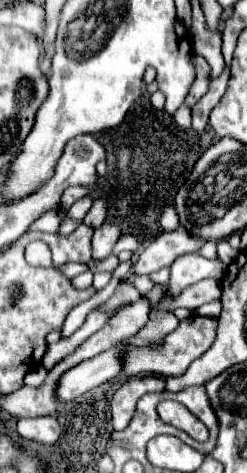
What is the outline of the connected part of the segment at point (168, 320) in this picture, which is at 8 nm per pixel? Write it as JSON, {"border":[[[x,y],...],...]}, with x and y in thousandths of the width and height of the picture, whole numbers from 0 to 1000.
{"border":[[[611,658],[603,683],[547,712],[530,712],[514,721],[530,721],[538,729],[619,729],[619,725],[652,729],[660,712],[684,700],[717,696],[717,687],[725,687],[725,674],[709,666],[692,666],[684,658]]]}

